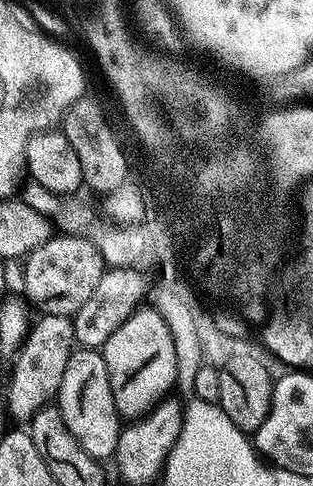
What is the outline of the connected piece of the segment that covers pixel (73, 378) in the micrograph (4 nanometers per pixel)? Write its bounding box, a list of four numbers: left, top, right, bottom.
[56,350,120,461]

